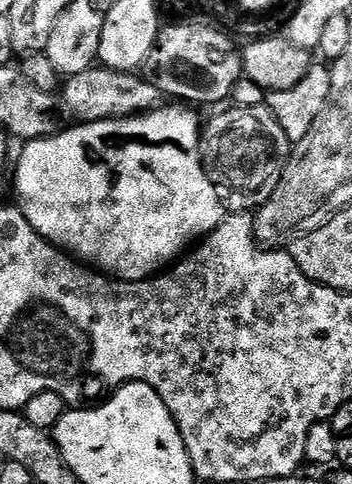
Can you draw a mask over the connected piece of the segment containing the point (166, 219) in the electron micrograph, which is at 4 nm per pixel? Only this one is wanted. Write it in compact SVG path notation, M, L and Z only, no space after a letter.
M164 104L157 109L149 110L146 114L131 114L128 118L107 118L97 122L72 124L69 130L67 127L54 136L27 143L16 162L16 194L20 197L19 208L28 223L53 246L59 246L83 265L107 274L109 278L118 278L121 282L140 282L144 278L161 273L169 264L175 263L193 243L203 240L211 230L218 228L218 224L226 216L224 202L220 199L221 191L208 179L208 173L204 171L204 163L198 153L202 122L196 119L196 114L192 110L195 109L184 104Z

